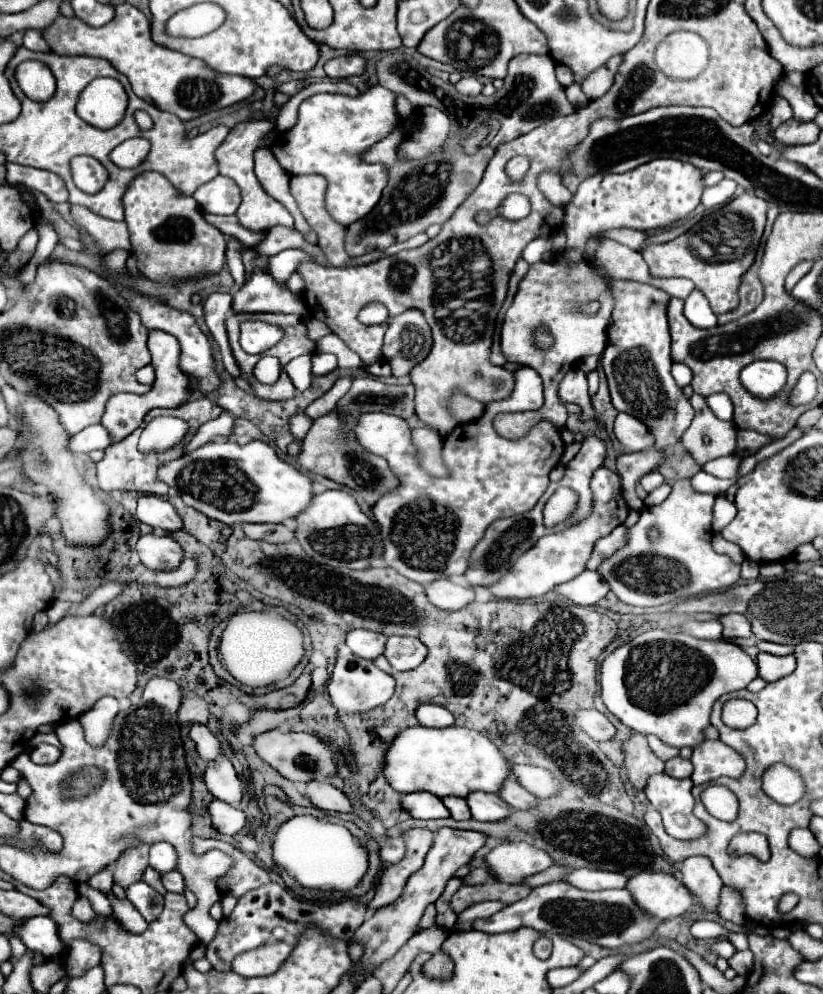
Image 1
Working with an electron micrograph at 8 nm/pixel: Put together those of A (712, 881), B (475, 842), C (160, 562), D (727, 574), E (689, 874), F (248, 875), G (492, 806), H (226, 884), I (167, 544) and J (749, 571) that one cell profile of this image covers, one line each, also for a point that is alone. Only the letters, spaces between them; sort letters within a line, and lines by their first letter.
A E
B
C I
D
F H
G
J

